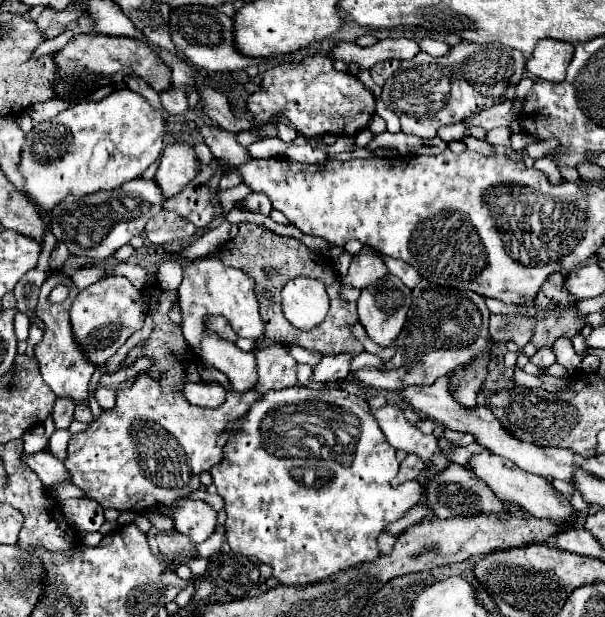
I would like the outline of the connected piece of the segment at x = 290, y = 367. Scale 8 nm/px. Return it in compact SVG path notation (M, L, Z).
M282 344L256 350L258 364L258 384L256 392L266 394L268 390L282 390L296 384L296 360L288 354Z

